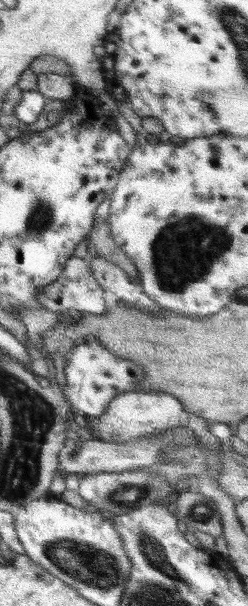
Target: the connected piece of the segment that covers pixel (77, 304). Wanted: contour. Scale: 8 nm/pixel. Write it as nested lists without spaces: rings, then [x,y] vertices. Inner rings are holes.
[[[73,256],[65,262],[59,278],[37,294],[37,301],[51,312],[65,313],[74,308],[99,316],[107,312],[103,294],[103,288],[93,277],[89,260]]]

